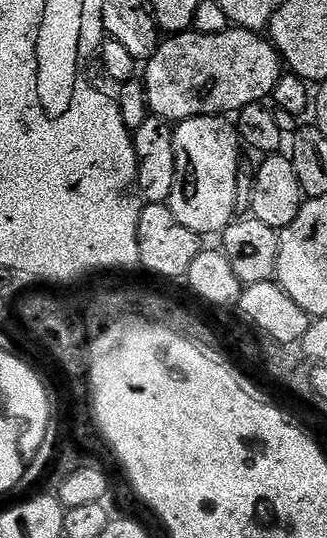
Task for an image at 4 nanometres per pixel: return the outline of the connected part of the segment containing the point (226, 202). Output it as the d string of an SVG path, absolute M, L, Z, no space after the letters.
M194 116L188 120L180 120L174 125L173 154L177 158L177 178L173 182L173 194L169 207L173 210L173 218L185 226L185 230L193 230L201 238L222 233L223 229L236 219L234 203L236 201L236 177L240 164L241 141L236 125L226 124L223 116Z

